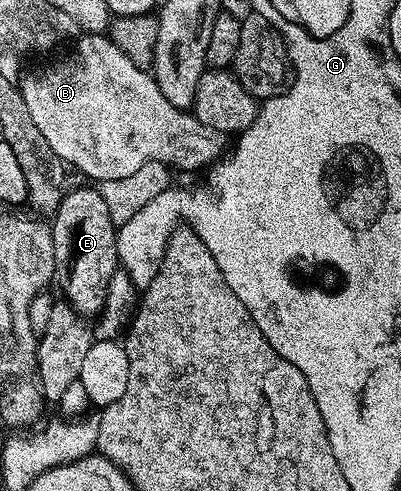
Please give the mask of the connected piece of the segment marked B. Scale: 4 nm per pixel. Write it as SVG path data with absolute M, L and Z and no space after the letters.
M100 32L85 33L82 34L72 46L74 46L73 49L63 59L57 59L31 72L28 70L22 76L19 83L26 109L29 111L31 118L33 118L33 123L37 125L37 129L41 130L41 135L45 137L50 148L57 153L59 159L62 159L64 164L67 164L68 166L73 165L83 174L95 179L93 180L94 182L100 183L105 180L115 180L127 177L136 172L136 170L144 165L145 162L151 160L161 161L176 170L179 168L185 171L193 171L203 166L203 168L210 166L224 154L229 143L228 134L219 129L214 129L211 125L201 123L198 117L194 115L194 112L173 105L173 103L161 93L161 89L157 85L154 76L150 72L143 71L139 66L134 65L133 61L130 61L129 57L126 57L125 53L123 53L120 47L111 40L110 36Z

